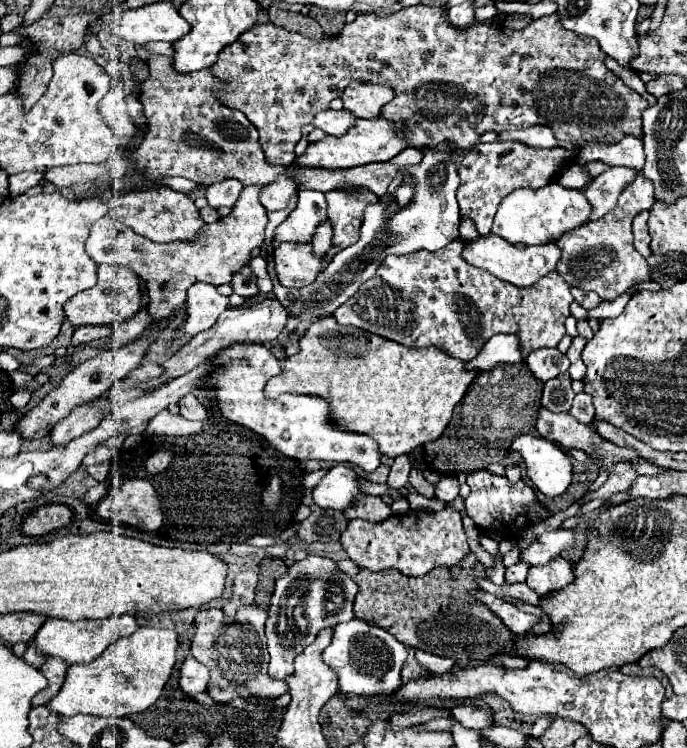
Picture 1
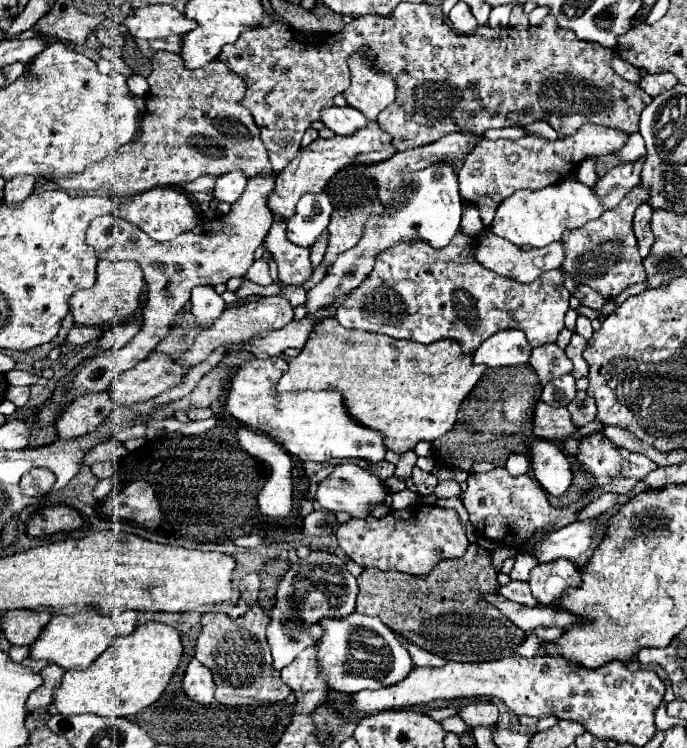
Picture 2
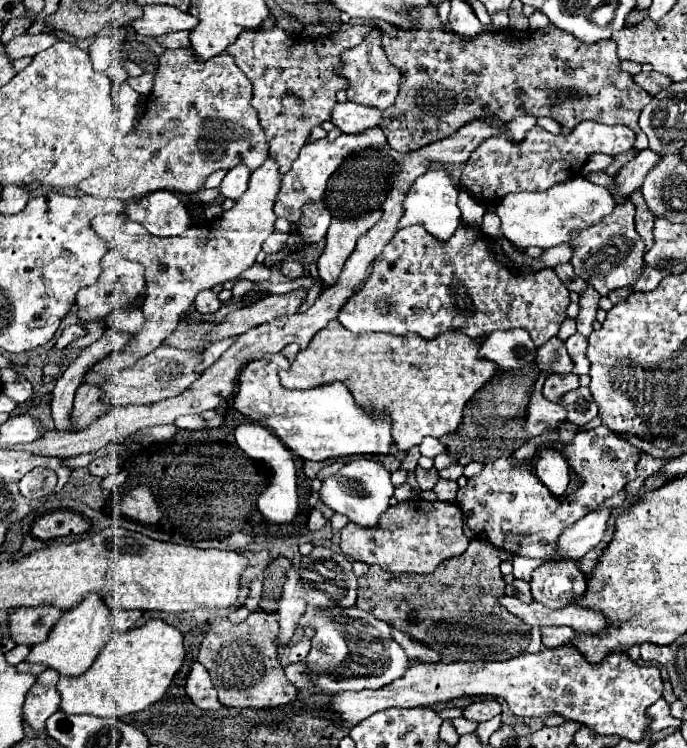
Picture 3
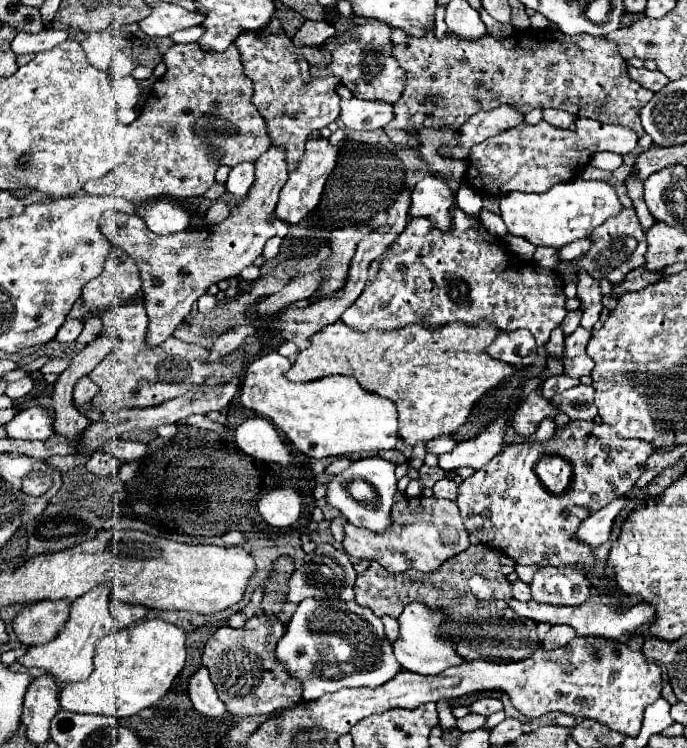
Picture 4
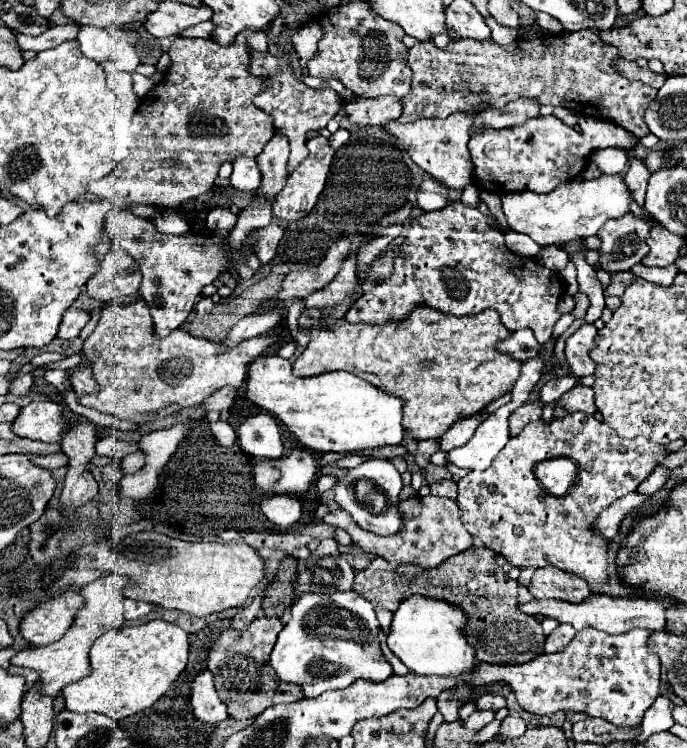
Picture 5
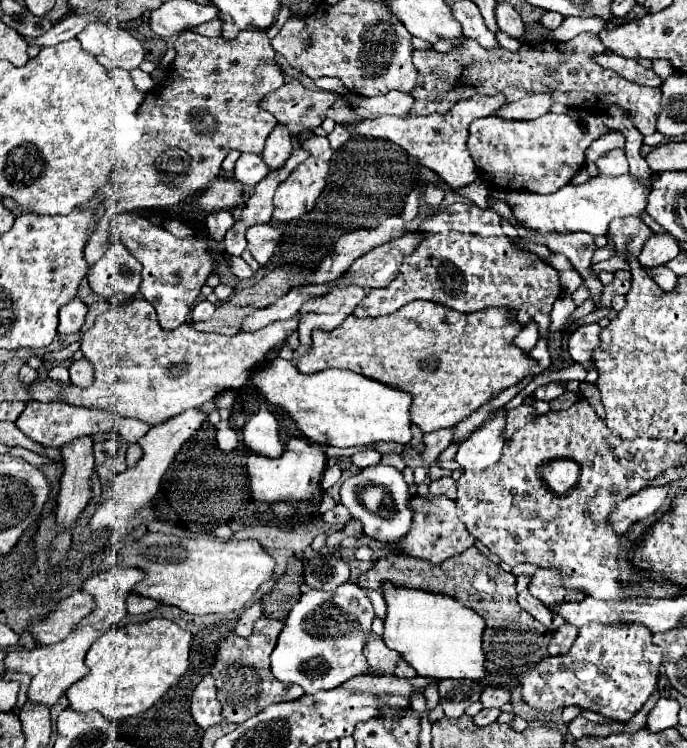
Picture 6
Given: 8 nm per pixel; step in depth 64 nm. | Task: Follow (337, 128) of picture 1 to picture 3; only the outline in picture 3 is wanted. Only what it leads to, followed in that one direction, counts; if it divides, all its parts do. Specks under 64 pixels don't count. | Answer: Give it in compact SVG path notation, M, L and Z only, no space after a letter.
M336 104L330 112L330 122L344 134L358 134L368 128L380 126L382 112L376 108L364 108L362 104Z

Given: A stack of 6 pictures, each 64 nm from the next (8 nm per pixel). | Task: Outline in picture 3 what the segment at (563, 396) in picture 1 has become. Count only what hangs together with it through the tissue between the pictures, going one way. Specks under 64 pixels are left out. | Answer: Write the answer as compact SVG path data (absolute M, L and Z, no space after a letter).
M552 374L552 376L546 378L544 388L542 388L542 394L550 402L560 402L566 392L576 390L576 388L578 388L578 378L574 374L566 374L566 376L564 374L562 376Z

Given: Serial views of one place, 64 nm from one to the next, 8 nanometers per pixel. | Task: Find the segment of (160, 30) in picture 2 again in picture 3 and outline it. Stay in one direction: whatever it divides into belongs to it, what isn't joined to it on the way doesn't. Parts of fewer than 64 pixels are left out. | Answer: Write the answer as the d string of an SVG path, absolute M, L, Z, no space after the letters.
M144 6L144 14L134 20L130 26L142 36L162 36L178 30L196 28L198 20L188 12L180 12L174 6Z

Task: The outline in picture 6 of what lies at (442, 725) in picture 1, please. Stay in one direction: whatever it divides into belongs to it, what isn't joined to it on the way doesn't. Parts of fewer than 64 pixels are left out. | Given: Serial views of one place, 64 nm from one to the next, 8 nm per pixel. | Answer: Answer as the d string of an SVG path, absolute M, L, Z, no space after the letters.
M484 708L484 710L480 710L474 718L472 718L472 724L474 726L488 726L488 724L492 724L492 722L496 722L496 718L500 716L500 710L496 710L496 708Z

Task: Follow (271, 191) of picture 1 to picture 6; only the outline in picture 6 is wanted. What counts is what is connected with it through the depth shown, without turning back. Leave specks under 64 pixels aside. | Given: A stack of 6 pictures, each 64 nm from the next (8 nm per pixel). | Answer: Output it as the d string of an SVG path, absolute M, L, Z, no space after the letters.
M312 136L312 138L302 142L302 148L308 150L310 156L278 186L278 190L274 194L274 214L272 214L272 218L276 222L290 222L290 220L296 220L302 214L310 212L314 208L316 198L320 196L320 192L326 186L326 176L328 176L330 158L332 158L332 148L328 144L328 138Z

